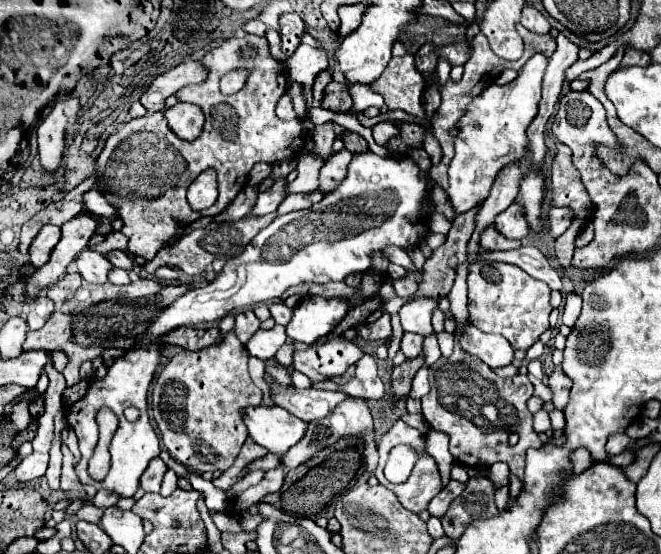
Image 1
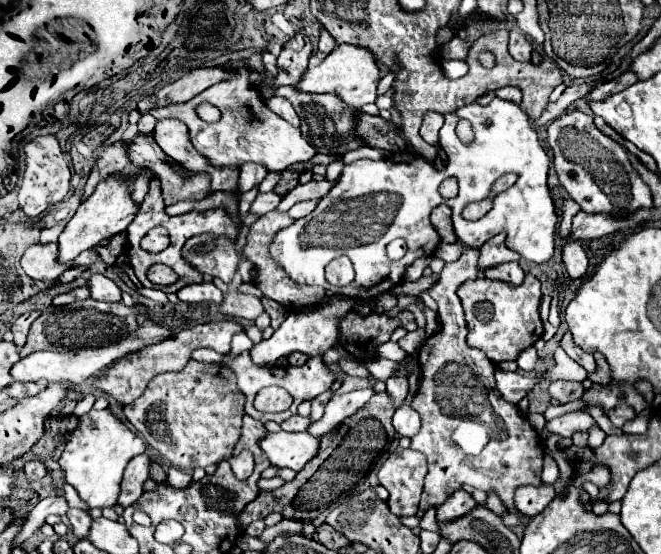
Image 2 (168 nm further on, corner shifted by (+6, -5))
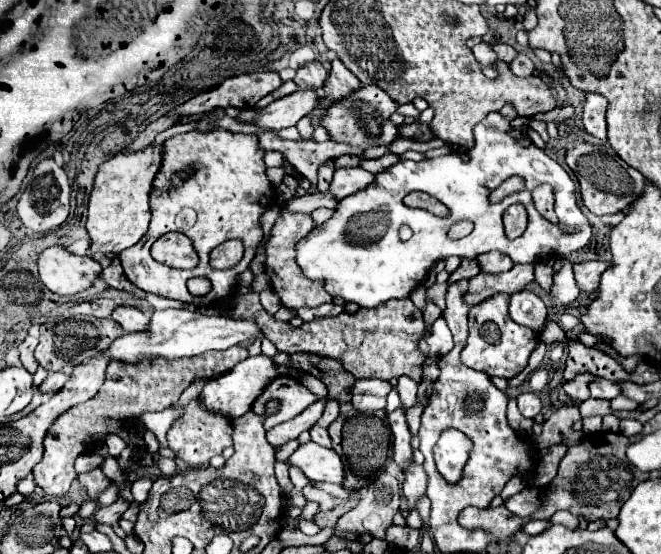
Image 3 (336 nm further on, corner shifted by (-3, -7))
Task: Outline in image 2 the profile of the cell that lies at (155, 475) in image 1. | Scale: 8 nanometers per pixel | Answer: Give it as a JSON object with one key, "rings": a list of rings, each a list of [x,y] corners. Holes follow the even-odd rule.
{"rings":[[[146,453],[136,455],[130,459],[130,463],[124,469],[122,475],[122,483],[120,483],[120,497],[118,497],[118,505],[128,507],[134,505],[138,501],[138,497],[144,491],[144,481],[148,479],[148,465],[150,465],[150,457]]]}

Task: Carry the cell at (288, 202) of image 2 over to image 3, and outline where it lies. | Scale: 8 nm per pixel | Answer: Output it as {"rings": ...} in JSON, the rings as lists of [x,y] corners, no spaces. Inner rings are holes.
{"rings":[[[341,167],[335,171],[335,177],[329,185],[329,193],[335,197],[335,199],[343,199],[345,195],[351,195],[353,191],[359,191],[363,189],[363,185],[367,187],[369,183],[373,181],[371,173],[361,169],[361,167]]]}

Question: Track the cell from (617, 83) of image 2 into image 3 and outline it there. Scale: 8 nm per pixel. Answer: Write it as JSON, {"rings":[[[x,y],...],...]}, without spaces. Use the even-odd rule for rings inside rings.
{"rings":[[[589,93],[583,107],[583,127],[589,135],[597,137],[599,141],[607,139],[605,111],[607,111],[607,99],[599,97],[597,93]]]}

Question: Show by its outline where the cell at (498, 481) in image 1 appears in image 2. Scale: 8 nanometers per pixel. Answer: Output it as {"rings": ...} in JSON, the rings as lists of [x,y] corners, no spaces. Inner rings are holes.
{"rings":[[[490,493],[488,501],[486,501],[486,507],[488,507],[492,513],[496,513],[498,517],[502,517],[502,515],[508,513],[508,509],[502,505],[502,501],[496,497],[496,493]]]}

